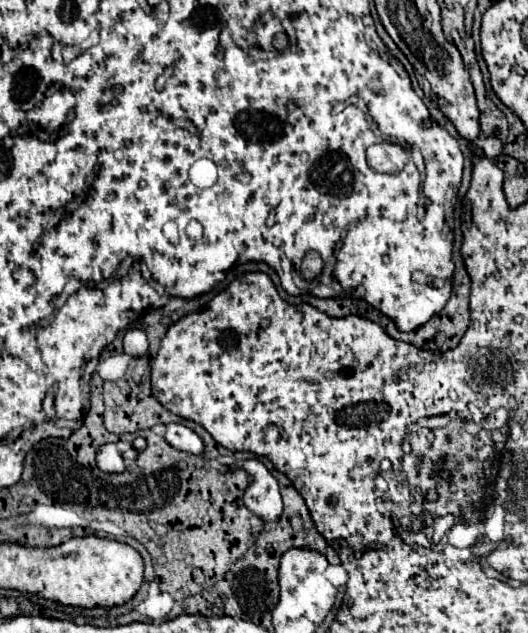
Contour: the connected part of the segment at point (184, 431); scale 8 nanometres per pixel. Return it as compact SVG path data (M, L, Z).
M169 424L167 432L165 432L165 440L169 444L173 444L173 448L177 448L177 450L203 454L201 438L195 432L191 432L187 426L183 426L183 424Z

